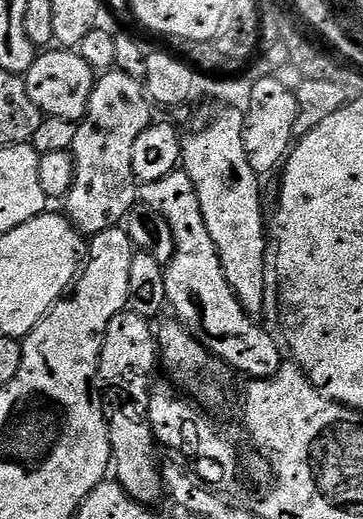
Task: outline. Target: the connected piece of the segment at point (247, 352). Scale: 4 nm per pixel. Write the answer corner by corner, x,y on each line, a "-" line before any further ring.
178,170
167,174
167,178
159,178
159,182
141,184
139,200
144,207
163,214
167,226
171,226
171,234
175,234
175,254
171,262
164,265
167,304
178,316
174,317
234,373
242,372
245,378
255,380
275,375
283,362
283,352
281,356
272,334
245,313
235,290
231,290
231,282
227,282
227,274
223,274
223,262
219,262
219,250
215,250
215,242
211,242
211,234
207,234
207,222
203,222
195,182
191,182
186,172

